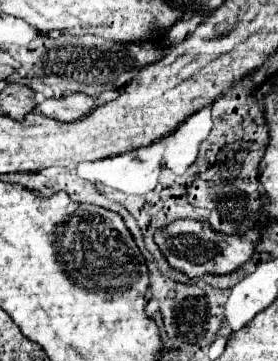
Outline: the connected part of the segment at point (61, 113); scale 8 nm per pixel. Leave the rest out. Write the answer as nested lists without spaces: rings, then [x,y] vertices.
[[[69,94],[61,98],[47,98],[41,104],[37,104],[37,112],[45,114],[49,118],[61,120],[61,122],[73,122],[85,114],[89,114],[95,108],[95,102],[87,94]]]

